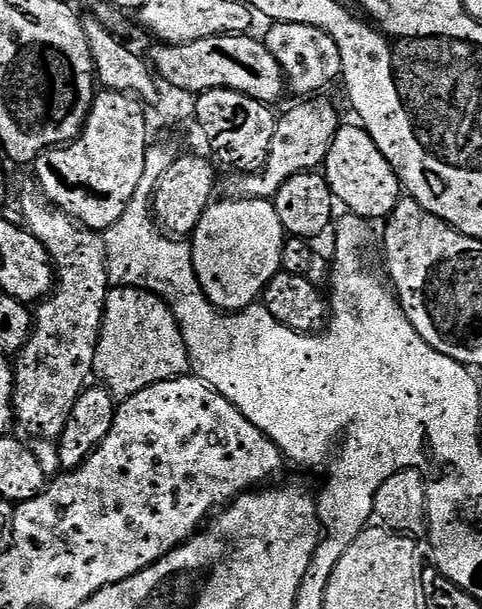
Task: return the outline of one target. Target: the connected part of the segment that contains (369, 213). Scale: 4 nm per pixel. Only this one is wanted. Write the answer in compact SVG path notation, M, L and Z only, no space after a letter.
M357 123L339 127L336 138L328 150L324 165L324 175L332 190L335 201L346 207L345 211L352 216L359 216L367 222L385 221L387 216L396 210L399 200L403 199L404 189L398 180L398 174L380 154L376 142L366 133L366 129Z

